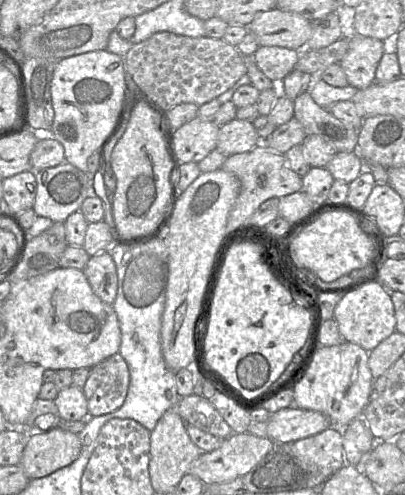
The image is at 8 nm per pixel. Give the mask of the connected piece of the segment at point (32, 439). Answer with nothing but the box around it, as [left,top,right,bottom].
[20,427,81,479]

